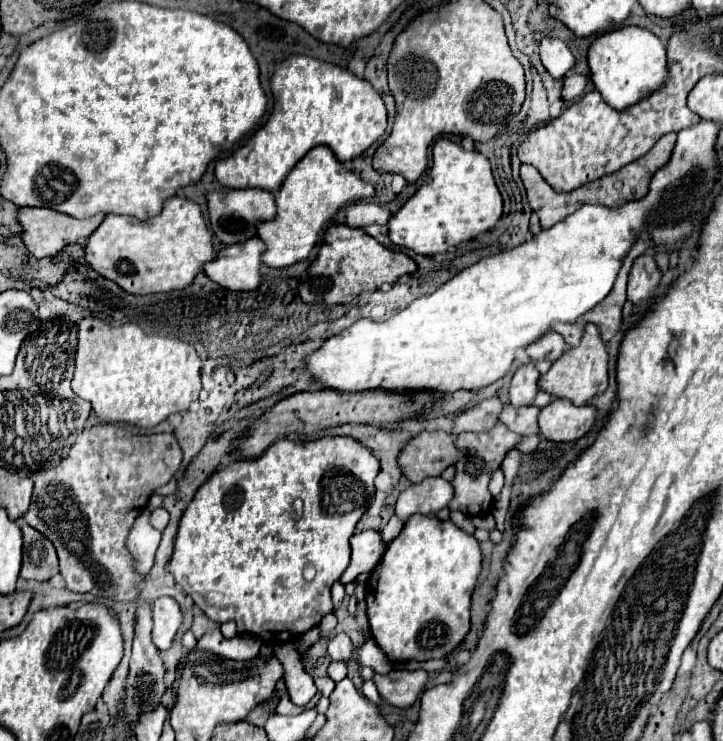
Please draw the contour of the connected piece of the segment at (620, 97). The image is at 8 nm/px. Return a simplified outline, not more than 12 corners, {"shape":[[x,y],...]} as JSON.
{"shape":[[647,29],[599,35],[591,81],[615,109],[669,79],[665,45]]}

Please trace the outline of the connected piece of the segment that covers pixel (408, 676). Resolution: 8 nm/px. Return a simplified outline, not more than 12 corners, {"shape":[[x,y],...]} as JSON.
{"shape":[[425,669],[375,675],[387,703],[411,707],[431,675]]}

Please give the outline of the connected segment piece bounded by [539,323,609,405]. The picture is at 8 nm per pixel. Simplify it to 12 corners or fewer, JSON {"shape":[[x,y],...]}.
{"shape":[[595,323],[539,387],[575,405],[609,383],[609,353]]}

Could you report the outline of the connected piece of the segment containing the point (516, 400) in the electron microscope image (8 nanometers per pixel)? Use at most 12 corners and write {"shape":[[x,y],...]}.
{"shape":[[533,363],[515,371],[509,395],[513,407],[529,407],[539,391]]}

